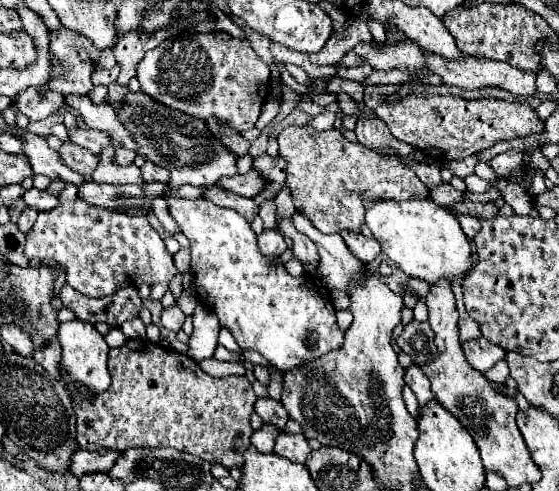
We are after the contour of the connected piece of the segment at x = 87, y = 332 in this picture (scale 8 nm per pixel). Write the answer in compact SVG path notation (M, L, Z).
M68 321L62 323L58 329L58 339L62 345L62 373L66 385L80 383L90 393L102 393L110 385L110 371L108 371L108 351L110 347L104 341L104 335L96 331L96 327L88 321Z

